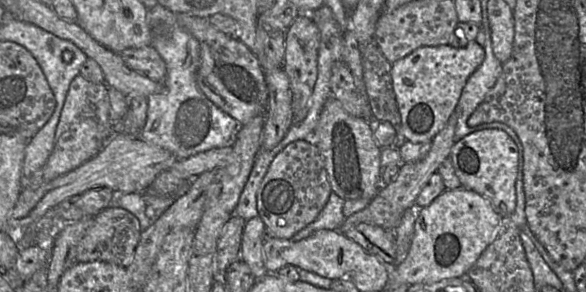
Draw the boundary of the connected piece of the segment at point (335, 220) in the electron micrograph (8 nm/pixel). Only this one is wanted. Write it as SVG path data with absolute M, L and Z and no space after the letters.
M332 191L327 203L317 218L299 232L294 234L290 240L299 241L320 229L339 230L342 222L345 219L342 212L344 202L345 200L343 198L339 197L335 192Z

